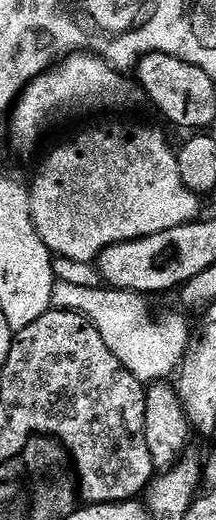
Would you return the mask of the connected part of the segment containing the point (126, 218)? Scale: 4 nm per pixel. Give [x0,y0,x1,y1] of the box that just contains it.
[28,125,199,263]

